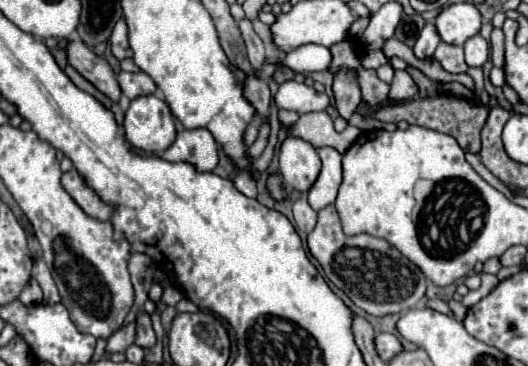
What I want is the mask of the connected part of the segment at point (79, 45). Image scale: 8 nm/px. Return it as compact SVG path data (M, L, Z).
M71 40L67 44L67 62L85 78L89 80L97 90L101 90L105 96L109 96L113 102L119 102L121 90L115 80L115 74L105 58L97 56L93 50L89 50L81 40Z

